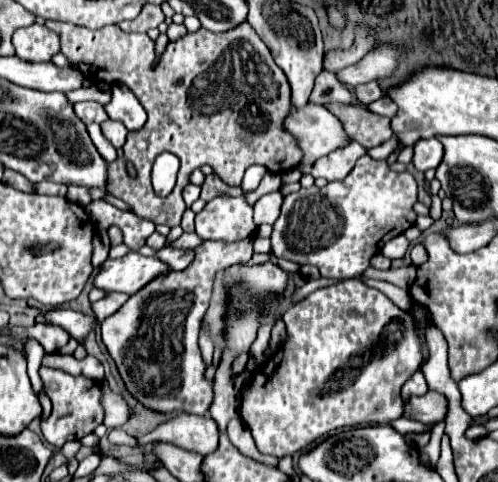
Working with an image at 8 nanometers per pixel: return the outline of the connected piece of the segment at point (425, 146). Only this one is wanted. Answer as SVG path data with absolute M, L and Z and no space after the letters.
M436 136L422 138L422 140L416 142L412 162L420 172L426 172L430 168L438 168L440 160L442 160L442 144Z

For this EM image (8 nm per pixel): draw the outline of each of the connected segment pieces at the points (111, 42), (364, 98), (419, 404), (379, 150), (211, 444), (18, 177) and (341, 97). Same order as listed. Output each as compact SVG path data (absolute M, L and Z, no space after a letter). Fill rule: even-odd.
M46 20L46 26L48 26L52 32L58 32L58 36L60 36L60 52L68 58L70 66L74 66L74 68L78 68L78 70L82 72L82 76L84 76L86 80L94 80L96 84L98 84L98 82L104 82L104 84L116 84L116 82L126 84L126 86L134 92L134 96L142 102L144 110L148 112L146 124L144 124L140 130L128 132L126 144L122 146L124 156L120 156L120 158L116 158L112 164L108 164L108 178L110 178L110 180L108 180L108 188L106 188L106 190L108 190L110 194L114 194L116 198L124 200L136 216L146 218L146 220L150 220L150 222L154 222L154 224L166 224L166 226L170 226L170 228L172 228L172 226L178 226L178 224L180 224L180 218L182 218L182 212L187 209L184 200L182 200L182 188L188 184L190 172L192 172L194 168L204 166L204 164L210 164L210 166L214 168L214 172L216 172L220 178L224 178L224 182L228 182L228 184L240 184L240 182L242 182L242 176L244 176L244 170L246 170L248 166L252 166L252 164L262 164L262 166L266 166L270 172L282 174L282 172L294 168L294 166L300 162L302 152L300 152L296 140L294 140L286 130L282 130L282 120L284 120L286 114L290 112L290 86L288 86L288 80L286 80L284 72L276 66L276 62L272 60L268 48L264 46L264 42L258 38L258 34L254 32L254 28L252 28L248 22L244 22L244 24L240 24L238 28L232 28L232 30L228 30L228 32L222 32L222 34L214 34L214 32L210 32L210 30L206 30L206 28L200 28L198 32L188 32L186 36L178 38L176 42L168 42L166 50L164 50L164 52L160 54L160 58L158 58L156 68L154 68L154 56L156 56L154 46L156 46L156 44L154 44L146 34L126 34L126 32L122 32L118 26L110 26L110 24L108 24L106 28L90 30L90 28L82 28L82 26L68 24L68 22L52 22L52 20ZM160 152L172 152L172 154L176 154L176 156L180 158L180 172L178 172L176 186L174 186L174 190L172 190L166 198L156 196L154 190L152 190L152 184L150 184L152 162L154 162L154 158L156 158ZM128 162L136 168L136 176L130 176L130 174L128 174L128 170L126 170L126 164L128 164Z
M378 82L360 84L360 86L356 88L356 98L358 98L358 102L362 102L362 104L370 104L370 102L382 98L382 88L380 88Z
M428 390L424 396L410 396L410 400L404 400L402 416L430 426L446 416L446 406L448 400L442 394Z
M392 134L390 140L385 143L367 150L367 154L375 160L386 160L397 146L397 137Z
M180 414L154 428L150 434L140 437L137 442L139 445L148 444L152 440L170 442L184 450L192 450L206 456L210 452L216 452L218 438L220 438L218 426L210 416Z
M5 168L2 182L8 186L12 186L12 188L18 188L18 190L22 190L22 192L36 194L34 184L30 184L30 180L26 180L26 176L22 176L20 172L14 172L14 170L10 170L10 168Z
M322 70L318 76L316 76L316 82L314 82L314 88L312 88L312 94L310 94L310 102L312 104L334 104L334 102L340 102L340 104L350 104L352 102L352 94L350 90L336 78L334 72L326 72Z

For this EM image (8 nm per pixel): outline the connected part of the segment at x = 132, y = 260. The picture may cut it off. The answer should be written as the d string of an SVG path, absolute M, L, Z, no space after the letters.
M128 252L122 258L106 260L94 276L94 288L106 292L134 294L138 288L148 284L152 278L166 274L170 266L160 262L156 256L140 256L138 252Z

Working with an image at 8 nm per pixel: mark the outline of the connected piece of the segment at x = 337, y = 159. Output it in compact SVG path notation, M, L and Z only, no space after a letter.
M352 140L352 148L340 148L338 152L330 152L330 156L316 160L312 166L312 176L314 178L322 176L328 182L342 180L354 168L356 160L364 154L366 154L366 150L356 140Z

